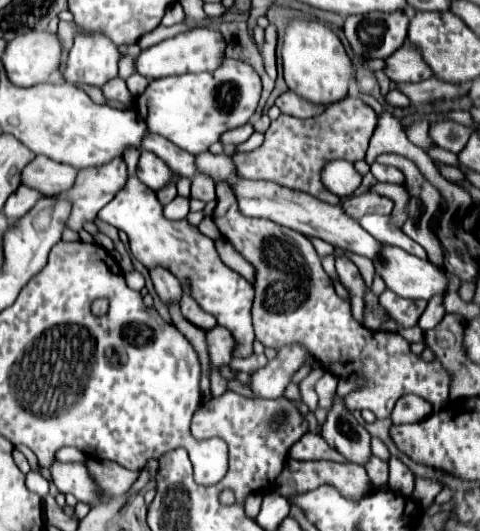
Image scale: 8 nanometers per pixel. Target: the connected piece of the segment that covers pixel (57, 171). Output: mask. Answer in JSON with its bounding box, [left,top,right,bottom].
[23,156,77,194]

